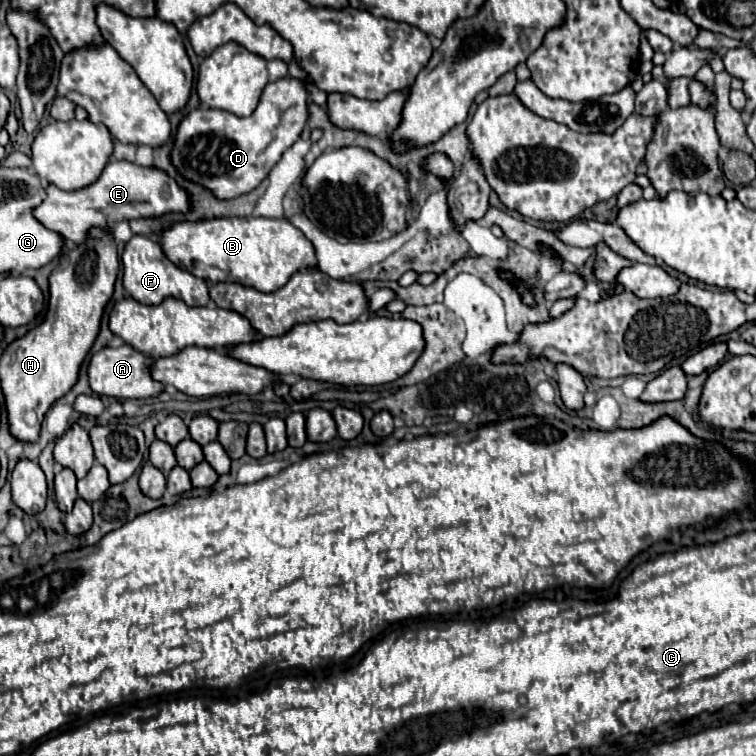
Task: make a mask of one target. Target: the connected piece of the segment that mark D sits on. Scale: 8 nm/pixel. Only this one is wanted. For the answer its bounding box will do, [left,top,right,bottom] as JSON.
[172,77,310,199]

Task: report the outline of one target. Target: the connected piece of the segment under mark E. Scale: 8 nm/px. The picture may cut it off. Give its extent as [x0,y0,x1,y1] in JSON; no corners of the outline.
[34,161,190,243]

